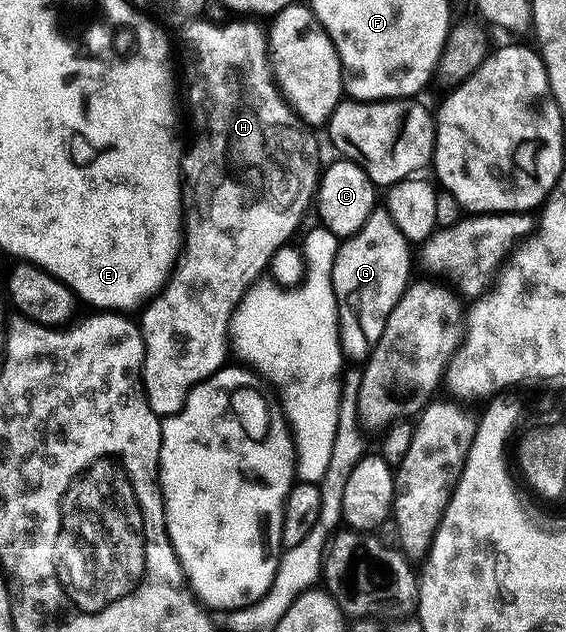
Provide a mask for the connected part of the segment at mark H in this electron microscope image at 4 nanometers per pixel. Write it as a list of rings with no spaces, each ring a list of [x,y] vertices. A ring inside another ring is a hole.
[[[204,17],[195,21],[188,21],[183,24],[184,30],[184,55],[188,58],[188,79],[192,84],[188,87],[188,111],[192,114],[192,119],[196,122],[196,140],[192,143],[192,148],[187,148],[186,163],[192,166],[192,180],[187,180],[182,191],[182,246],[179,248],[179,258],[175,261],[172,269],[172,276],[165,283],[157,294],[147,300],[146,306],[139,312],[138,326],[144,335],[144,369],[142,378],[144,380],[144,392],[148,398],[150,409],[161,417],[176,415],[182,409],[190,389],[194,389],[205,379],[215,375],[221,367],[225,366],[224,359],[230,355],[230,328],[232,326],[232,315],[236,312],[244,295],[251,289],[252,284],[257,282],[269,270],[269,263],[272,255],[280,247],[287,244],[300,227],[300,222],[304,219],[304,214],[310,211],[314,203],[316,185],[322,170],[319,161],[316,143],[308,140],[310,128],[291,106],[286,102],[274,74],[268,52],[268,37],[265,28],[259,27],[256,23],[247,23],[247,18],[236,17],[233,23],[207,23]]]

